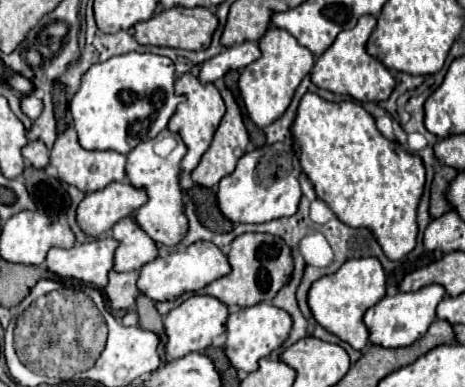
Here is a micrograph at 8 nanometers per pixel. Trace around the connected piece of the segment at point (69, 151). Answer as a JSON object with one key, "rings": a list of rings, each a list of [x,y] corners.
{"rings":[[[67,129],[63,135],[59,135],[51,149],[51,165],[57,167],[59,179],[69,185],[75,185],[77,189],[81,189],[85,193],[99,191],[113,181],[123,181],[125,179],[125,161],[127,161],[127,155],[117,153],[117,151],[87,151],[87,149],[83,149],[77,141],[75,129]]]}

